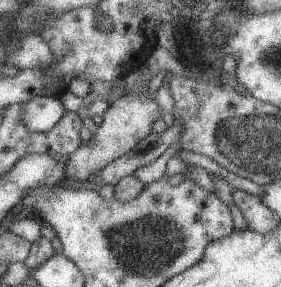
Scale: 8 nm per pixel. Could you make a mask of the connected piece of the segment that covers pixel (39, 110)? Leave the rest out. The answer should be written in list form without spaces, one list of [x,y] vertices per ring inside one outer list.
[[[58,95],[37,96],[21,104],[21,119],[34,132],[46,132],[51,129],[66,112]]]

